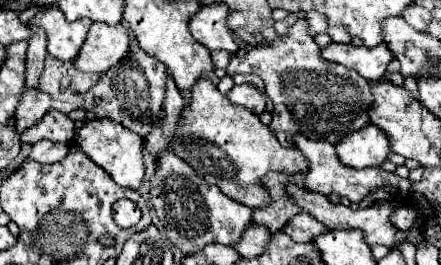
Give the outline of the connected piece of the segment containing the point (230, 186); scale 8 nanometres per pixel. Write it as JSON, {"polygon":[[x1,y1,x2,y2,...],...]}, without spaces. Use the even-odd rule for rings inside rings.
{"polygon":[[200,78,192,86,192,102,184,106,182,120,176,128,176,138,172,142,174,152,184,158,206,182,220,186,220,190,232,200,256,210,272,202,268,190,260,184,260,178,268,172,296,174,308,168,308,160,298,148,280,146,278,138,260,118,244,106,234,106,218,88]]}

